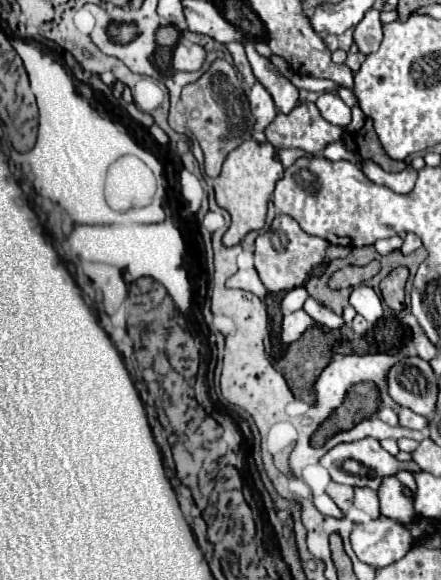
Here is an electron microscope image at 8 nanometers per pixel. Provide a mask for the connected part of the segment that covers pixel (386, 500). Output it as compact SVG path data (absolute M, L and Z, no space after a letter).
M395 477L383 479L379 487L379 501L381 501L381 513L389 519L395 519L399 523L411 523L417 519L413 501L403 493L403 485Z

